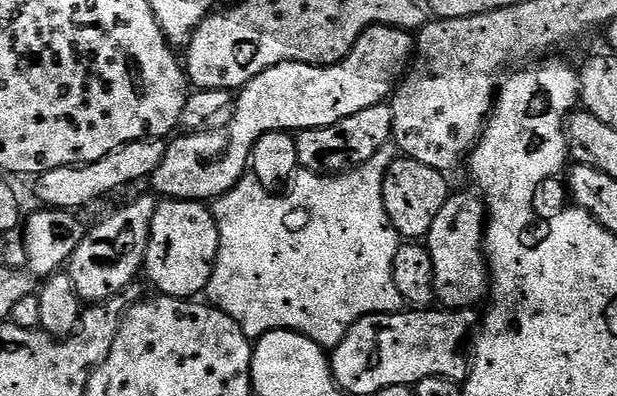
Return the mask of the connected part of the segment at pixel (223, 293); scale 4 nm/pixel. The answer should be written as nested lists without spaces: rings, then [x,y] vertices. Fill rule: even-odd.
[[[381,149],[376,151],[376,155],[372,155],[372,159],[368,159],[368,163],[355,165],[354,168],[347,169],[344,173],[333,175],[309,173],[307,169],[299,168],[285,195],[275,195],[271,190],[265,189],[253,175],[247,175],[241,177],[236,183],[236,187],[228,190],[223,197],[215,197],[212,202],[212,212],[214,222],[218,224],[220,247],[210,282],[206,284],[204,290],[205,296],[210,296],[209,304],[213,308],[227,313],[248,338],[257,339],[277,329],[290,329],[294,333],[302,333],[308,339],[316,342],[321,349],[327,351],[334,350],[342,342],[350,327],[362,317],[373,313],[399,312],[403,308],[404,302],[400,291],[396,291],[396,287],[392,283],[392,259],[396,259],[400,238],[388,219],[388,211],[384,211],[384,199],[382,198],[382,180],[386,174],[387,155],[387,150]]]

